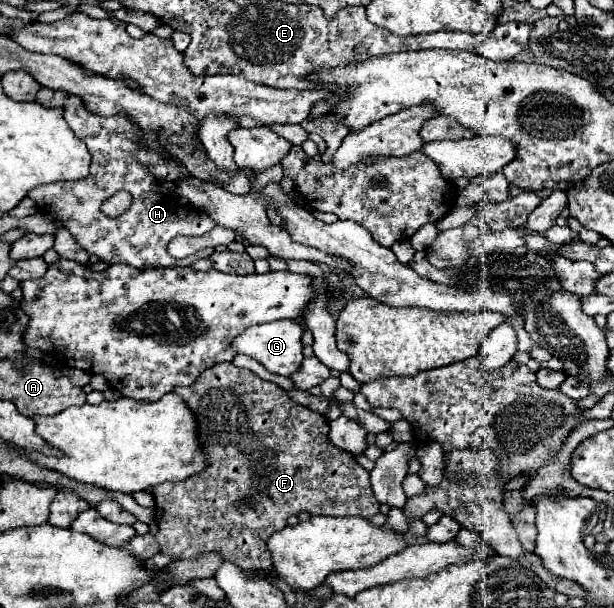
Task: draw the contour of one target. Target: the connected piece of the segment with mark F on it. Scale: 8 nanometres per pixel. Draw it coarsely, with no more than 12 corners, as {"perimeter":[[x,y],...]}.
{"perimeter":[[221,362],[173,392],[207,468],[153,488],[161,554],[257,574],[291,514],[369,518],[325,416]]}

